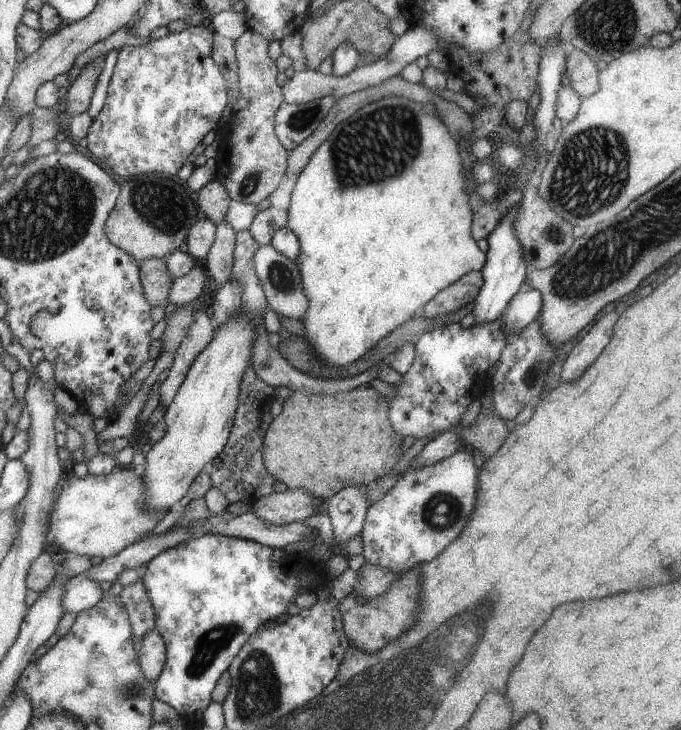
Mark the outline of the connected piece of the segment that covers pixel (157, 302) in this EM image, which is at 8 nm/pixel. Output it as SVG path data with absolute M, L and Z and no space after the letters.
M159 258L145 259L140 266L140 282L147 302L154 306L165 306L167 294L173 284L165 262Z

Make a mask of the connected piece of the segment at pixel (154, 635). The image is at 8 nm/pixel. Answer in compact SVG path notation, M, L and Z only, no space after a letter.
M154 628L147 635L141 636L140 642L137 652L140 652L141 672L145 674L145 680L155 680L167 659L164 639Z

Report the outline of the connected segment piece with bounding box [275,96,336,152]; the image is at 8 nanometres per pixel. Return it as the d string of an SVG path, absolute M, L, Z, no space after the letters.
M328 96L301 105L282 104L275 114L275 132L287 152L313 134L314 127L325 119L335 100L333 96Z

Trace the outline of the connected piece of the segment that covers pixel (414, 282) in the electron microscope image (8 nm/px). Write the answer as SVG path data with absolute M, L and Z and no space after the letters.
M387 96L361 106L357 112L351 114L335 125L329 136L325 138L311 154L311 158L297 175L290 194L290 202L287 207L287 224L285 226L295 234L299 240L299 254L295 264L301 278L301 286L307 298L307 310L301 316L304 324L304 338L311 350L315 352L322 364L331 366L348 365L350 362L361 358L367 350L373 348L383 336L393 332L397 326L401 326L411 317L419 313L421 307L431 300L442 288L448 287L461 276L471 272L480 271L487 259L487 253L482 252L471 234L471 212L467 208L467 192L463 194L463 182L461 182L461 162L457 154L457 146L453 137L449 136L447 128L438 116L426 113L422 108L424 104L417 104L401 98L401 96Z

